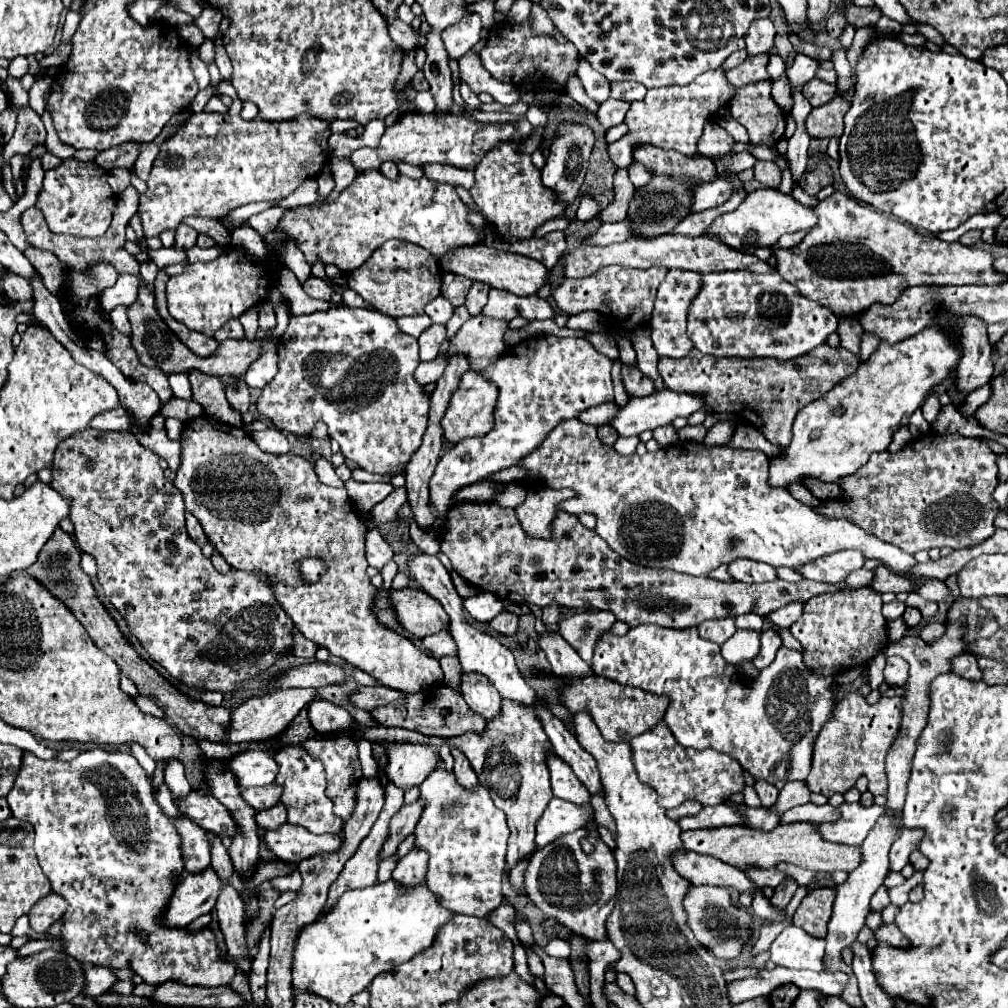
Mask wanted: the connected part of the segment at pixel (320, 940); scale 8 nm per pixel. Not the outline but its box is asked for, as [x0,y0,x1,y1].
[293,879,453,1007]

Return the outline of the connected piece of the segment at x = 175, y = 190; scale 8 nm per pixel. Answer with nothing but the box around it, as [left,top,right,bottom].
[139,113,331,237]

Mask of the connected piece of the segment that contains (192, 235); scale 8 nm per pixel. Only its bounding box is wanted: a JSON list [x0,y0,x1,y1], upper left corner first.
[173,225,197,251]

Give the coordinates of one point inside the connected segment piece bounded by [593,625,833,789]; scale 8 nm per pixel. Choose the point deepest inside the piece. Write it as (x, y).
(769, 728)

